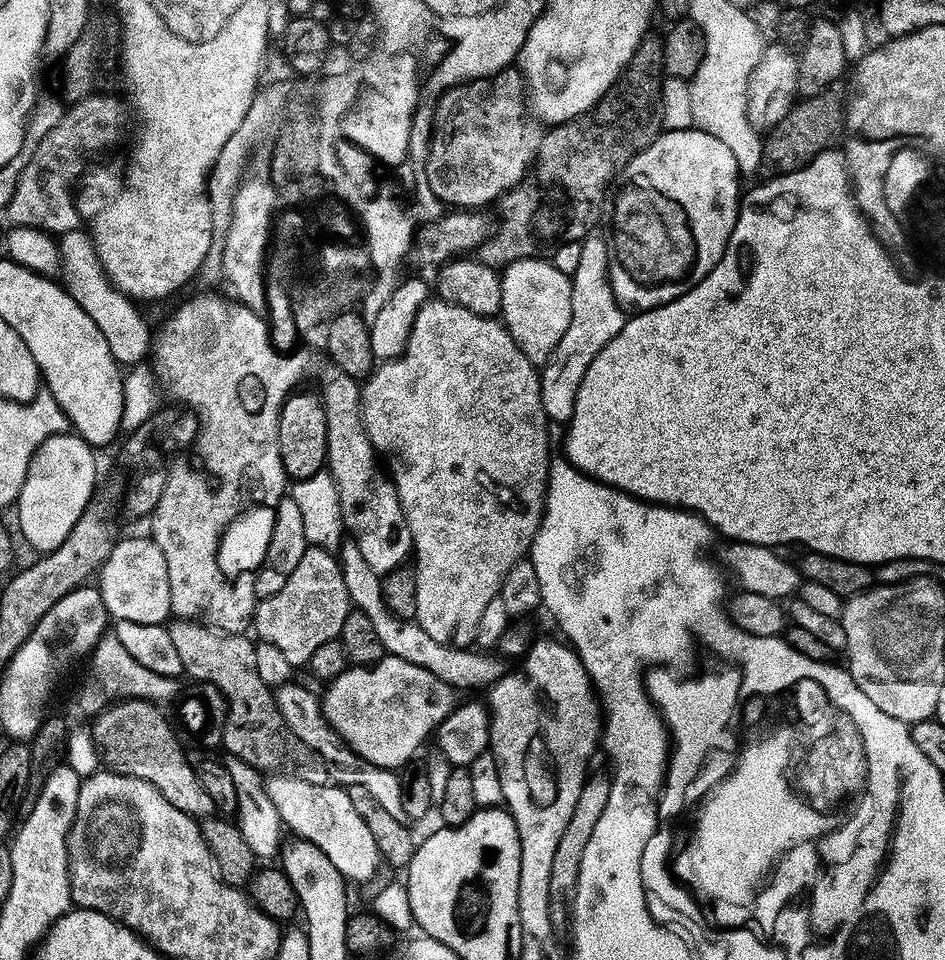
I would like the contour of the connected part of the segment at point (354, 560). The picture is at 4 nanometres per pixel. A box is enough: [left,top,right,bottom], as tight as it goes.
[338,540,510,690]

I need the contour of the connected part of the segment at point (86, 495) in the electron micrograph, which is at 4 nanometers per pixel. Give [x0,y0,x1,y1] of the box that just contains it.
[14,434,98,554]

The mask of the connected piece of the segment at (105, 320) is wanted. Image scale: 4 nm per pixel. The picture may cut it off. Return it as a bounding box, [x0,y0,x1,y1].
[58,228,151,366]

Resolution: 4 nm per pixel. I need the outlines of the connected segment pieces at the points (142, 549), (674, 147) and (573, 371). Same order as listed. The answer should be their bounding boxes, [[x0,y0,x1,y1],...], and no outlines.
[[98,536,171,625],[628,126,742,283],[539,234,626,422]]

